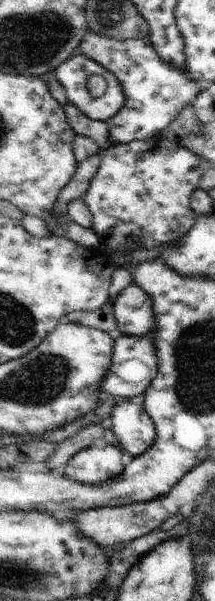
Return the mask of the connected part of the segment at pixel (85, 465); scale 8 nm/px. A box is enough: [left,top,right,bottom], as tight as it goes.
[66,444,126,485]

